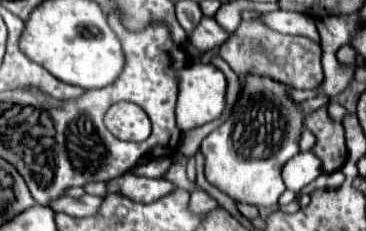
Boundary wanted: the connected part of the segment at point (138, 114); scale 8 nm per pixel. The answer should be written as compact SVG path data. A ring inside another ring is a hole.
M118 102L106 114L108 130L126 142L144 142L150 134L150 120L142 108L132 102Z

